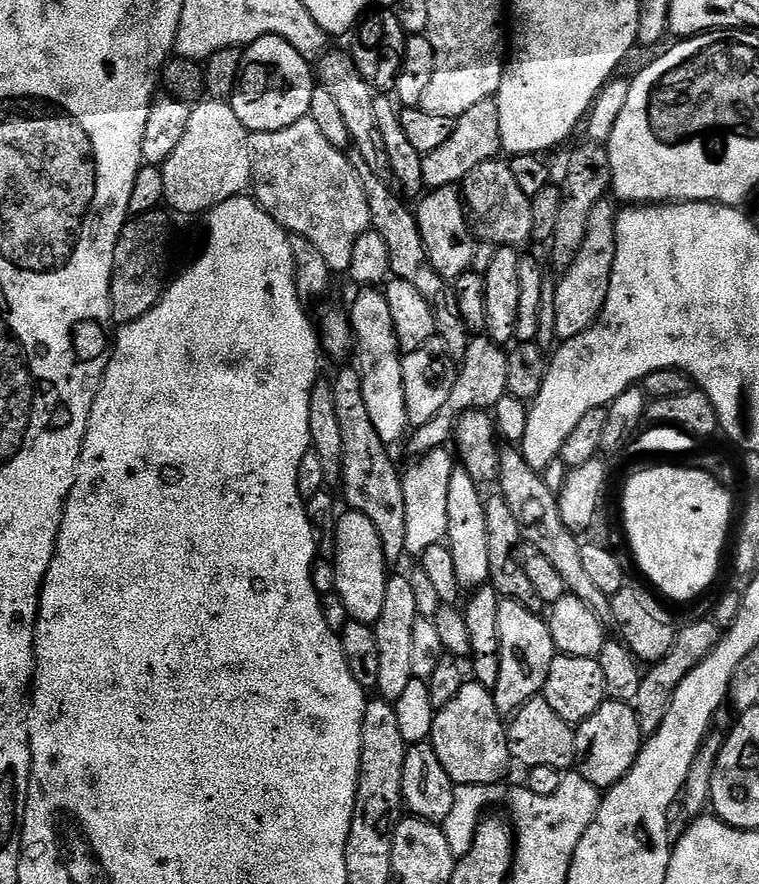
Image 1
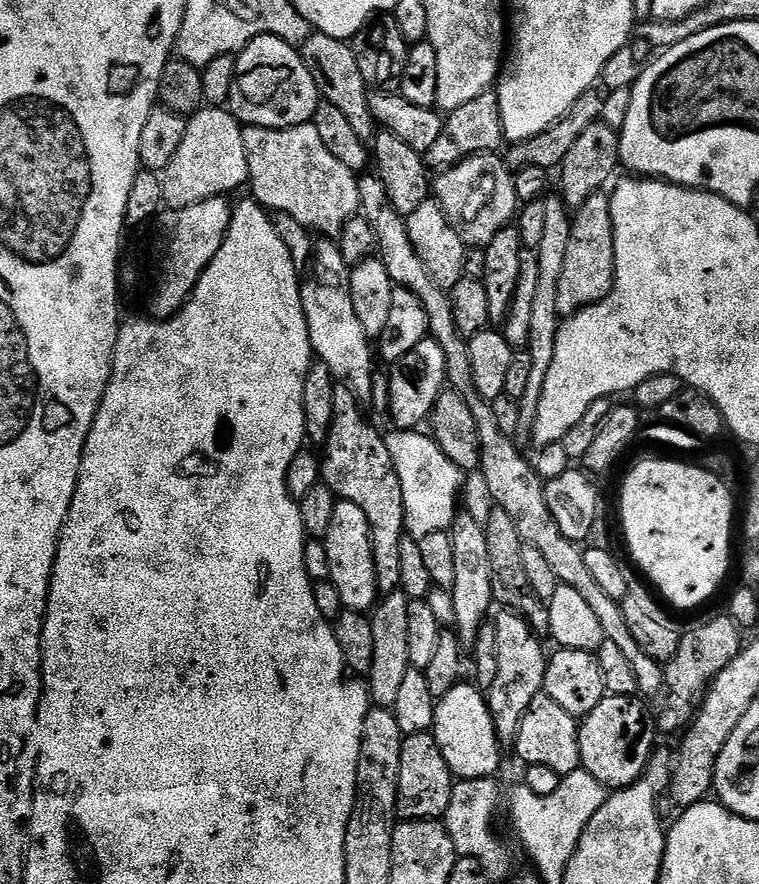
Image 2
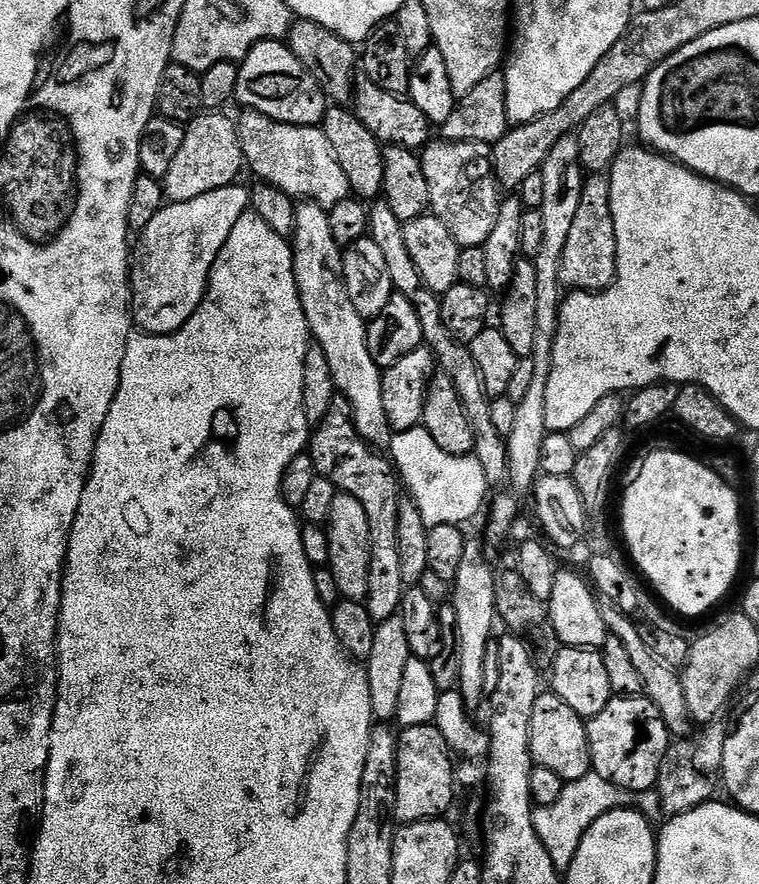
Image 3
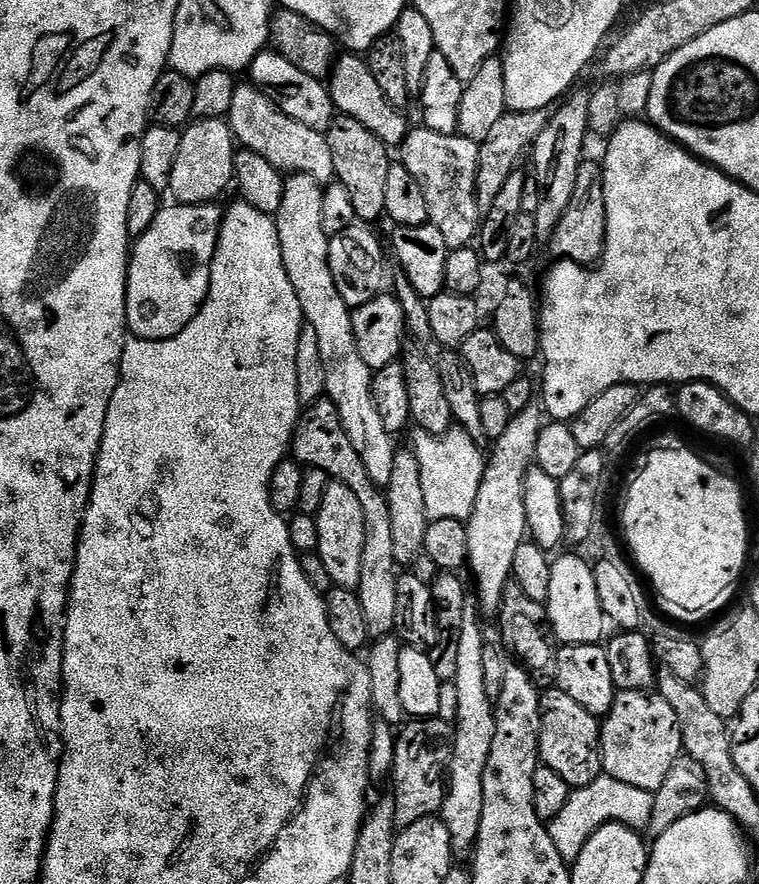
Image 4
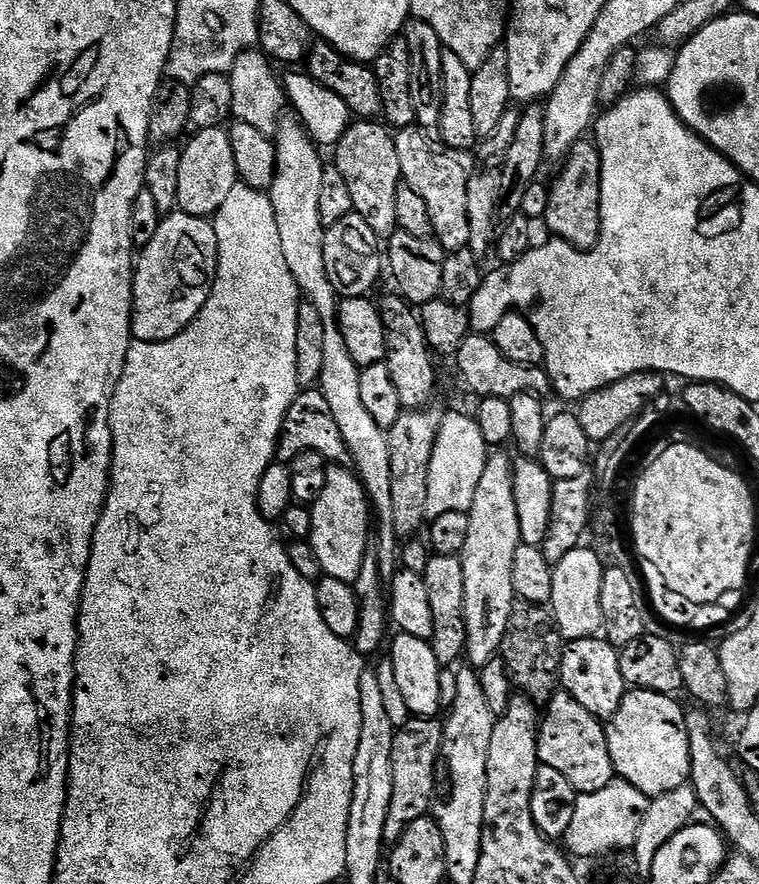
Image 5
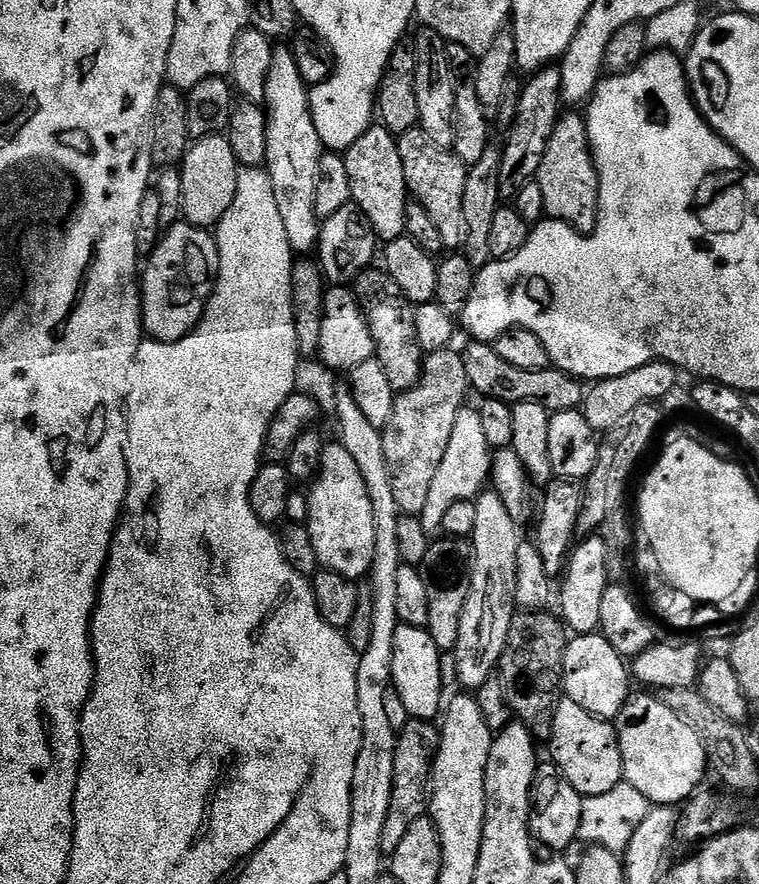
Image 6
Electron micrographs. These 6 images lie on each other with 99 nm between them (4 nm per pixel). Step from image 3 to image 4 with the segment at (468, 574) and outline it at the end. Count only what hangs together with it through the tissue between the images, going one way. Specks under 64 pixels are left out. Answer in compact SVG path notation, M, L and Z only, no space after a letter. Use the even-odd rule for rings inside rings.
M469 606L464 615L460 642L458 644L458 674L454 683L458 690L458 710L454 721L452 760L446 773L446 795L444 807L438 815L446 830L450 830L453 853L471 853L480 833L482 810L484 809L484 787L482 778L486 762L490 758L490 746L494 746L496 709L490 694L486 694L486 678L482 674L482 650L486 643L484 632L476 621L475 607Z

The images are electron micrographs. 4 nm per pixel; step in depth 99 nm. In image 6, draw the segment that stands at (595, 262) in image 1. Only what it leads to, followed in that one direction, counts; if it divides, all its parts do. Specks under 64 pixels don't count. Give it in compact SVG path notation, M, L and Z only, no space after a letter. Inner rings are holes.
M565 111L556 121L554 134L550 134L550 146L546 146L535 181L542 188L544 216L568 224L575 232L587 234L596 229L600 213L600 179L592 160L587 119L576 112L579 111Z

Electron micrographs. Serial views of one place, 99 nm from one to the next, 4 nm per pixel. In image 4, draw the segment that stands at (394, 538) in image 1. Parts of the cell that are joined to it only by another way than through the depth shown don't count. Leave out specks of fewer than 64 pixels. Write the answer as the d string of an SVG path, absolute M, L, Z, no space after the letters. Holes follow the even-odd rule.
M327 398L307 405L300 413L296 432L292 436L291 455L297 464L308 468L321 468L335 483L350 486L362 502L362 514L366 518L366 546L362 546L362 578L354 589L366 618L366 630L373 641L393 635L398 622L398 578L402 567L394 558L394 538L390 527L390 506L388 497L366 474L358 450L342 426L338 406Z

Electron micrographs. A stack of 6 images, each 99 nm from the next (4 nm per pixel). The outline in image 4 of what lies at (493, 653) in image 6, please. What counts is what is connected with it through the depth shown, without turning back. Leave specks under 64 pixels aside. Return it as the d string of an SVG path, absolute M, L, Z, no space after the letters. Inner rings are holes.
M534 402L526 410L515 413L510 422L510 430L502 434L491 445L492 456L487 457L482 474L482 486L478 486L478 502L474 502L472 516L466 521L470 534L470 554L467 567L472 568L476 579L474 596L480 599L479 607L492 614L499 613L504 591L512 580L514 553L518 546L526 542L528 523L526 522L526 502L524 501L524 479L536 458L538 434L546 423L541 405Z

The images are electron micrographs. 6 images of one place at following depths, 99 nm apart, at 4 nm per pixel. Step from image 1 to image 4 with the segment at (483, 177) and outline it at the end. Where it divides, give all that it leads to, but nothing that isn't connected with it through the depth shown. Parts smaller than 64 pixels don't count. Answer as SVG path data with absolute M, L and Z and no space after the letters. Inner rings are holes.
M423 126L413 127L406 134L406 138L400 143L398 149L399 163L406 166L406 170L410 170L410 174L414 174L414 178L418 178L418 186L422 186L422 194L426 194L426 206L430 206L430 223L438 226L438 230L442 230L442 238L446 238L446 246L451 250L454 248L469 247L477 239L482 223L482 209L478 206L478 194L476 193L476 179L478 178L478 158L480 157L480 144L475 140L466 138L459 134L451 136L450 134L434 134L434 130Z

